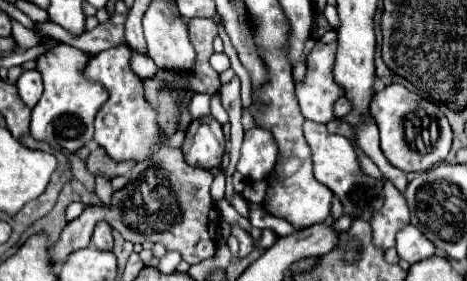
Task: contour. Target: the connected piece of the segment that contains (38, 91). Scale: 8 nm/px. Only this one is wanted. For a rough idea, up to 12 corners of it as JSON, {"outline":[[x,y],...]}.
{"outline":[[25,70],[17,80],[29,108],[43,94],[41,72]]}

